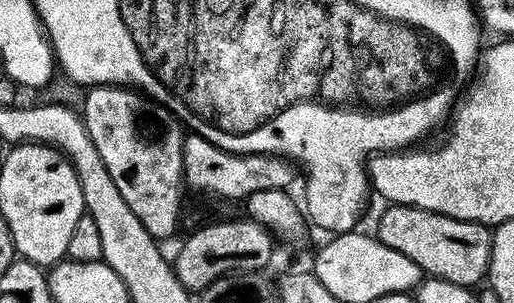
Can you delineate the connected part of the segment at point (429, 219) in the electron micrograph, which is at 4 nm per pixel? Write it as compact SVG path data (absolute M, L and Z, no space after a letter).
M396 205L387 210L378 225L376 237L393 251L412 259L422 268L423 274L467 287L475 287L487 280L494 246L491 230L487 226L457 221L407 205Z

